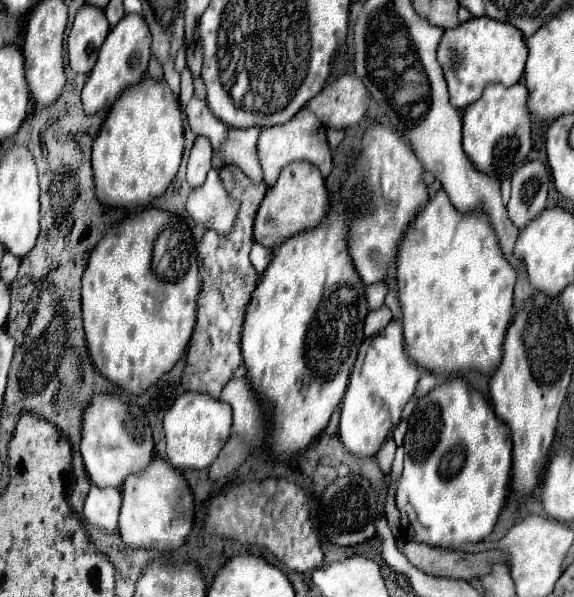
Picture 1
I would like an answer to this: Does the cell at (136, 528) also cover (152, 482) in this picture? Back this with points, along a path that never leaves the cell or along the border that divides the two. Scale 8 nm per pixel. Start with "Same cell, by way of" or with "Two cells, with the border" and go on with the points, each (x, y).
Same cell, by way of (151, 506)

